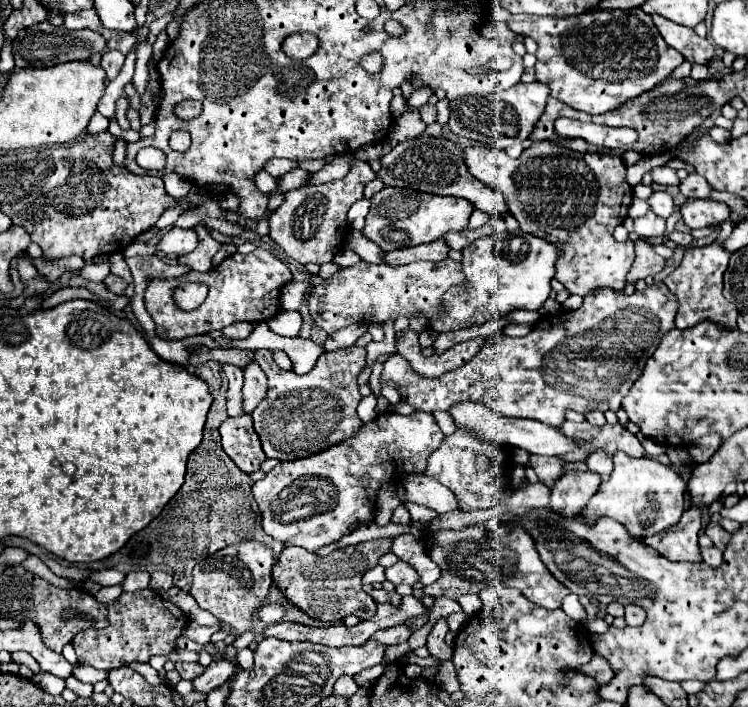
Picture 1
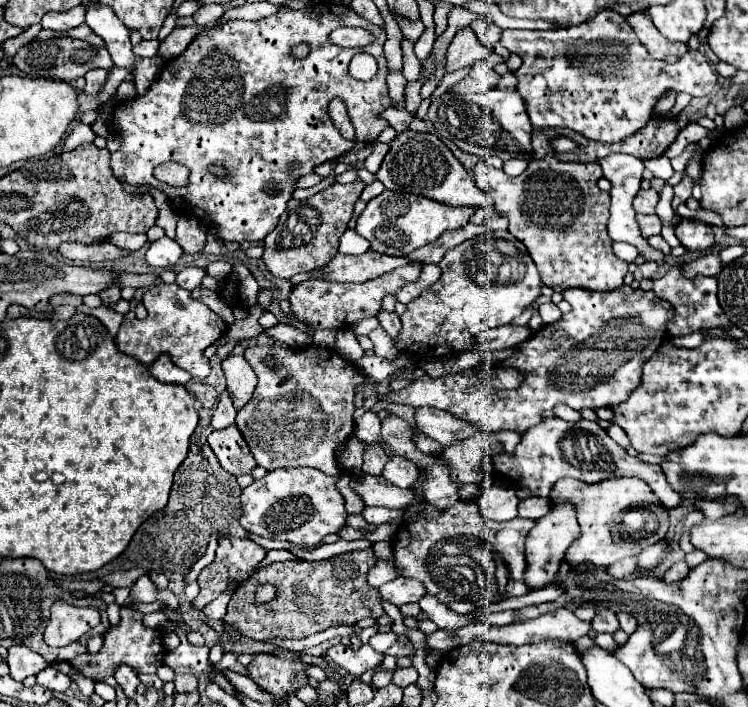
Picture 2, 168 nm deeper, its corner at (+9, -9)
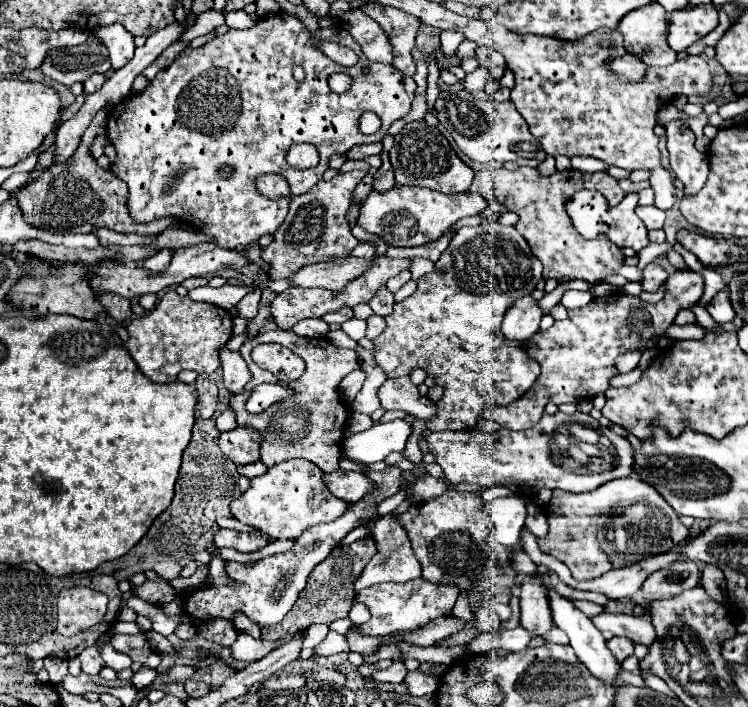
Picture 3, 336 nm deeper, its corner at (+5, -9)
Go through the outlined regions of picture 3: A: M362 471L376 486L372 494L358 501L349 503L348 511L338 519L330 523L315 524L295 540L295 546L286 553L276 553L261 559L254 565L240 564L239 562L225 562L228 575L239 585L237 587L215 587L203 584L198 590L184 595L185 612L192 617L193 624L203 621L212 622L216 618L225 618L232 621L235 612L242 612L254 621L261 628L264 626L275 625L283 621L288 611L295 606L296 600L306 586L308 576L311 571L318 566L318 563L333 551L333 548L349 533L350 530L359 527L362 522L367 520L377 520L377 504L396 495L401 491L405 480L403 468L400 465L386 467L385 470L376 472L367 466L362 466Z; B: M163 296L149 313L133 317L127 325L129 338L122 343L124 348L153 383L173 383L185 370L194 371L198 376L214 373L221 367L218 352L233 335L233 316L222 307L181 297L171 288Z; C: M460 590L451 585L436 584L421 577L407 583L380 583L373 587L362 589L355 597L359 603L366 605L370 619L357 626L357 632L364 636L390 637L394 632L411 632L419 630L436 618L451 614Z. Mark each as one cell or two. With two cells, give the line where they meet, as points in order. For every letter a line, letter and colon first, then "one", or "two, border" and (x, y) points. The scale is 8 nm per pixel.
A: one
B: one
C: one

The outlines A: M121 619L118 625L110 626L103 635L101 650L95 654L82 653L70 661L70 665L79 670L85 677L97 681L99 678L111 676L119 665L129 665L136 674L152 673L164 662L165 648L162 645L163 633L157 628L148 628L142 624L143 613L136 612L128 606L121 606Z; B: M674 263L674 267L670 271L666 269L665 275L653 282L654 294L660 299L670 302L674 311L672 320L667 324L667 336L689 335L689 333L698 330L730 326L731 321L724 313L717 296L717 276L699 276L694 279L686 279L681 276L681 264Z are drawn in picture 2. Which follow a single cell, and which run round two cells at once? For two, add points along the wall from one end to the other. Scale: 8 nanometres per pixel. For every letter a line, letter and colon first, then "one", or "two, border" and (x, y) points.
A: one
B: one

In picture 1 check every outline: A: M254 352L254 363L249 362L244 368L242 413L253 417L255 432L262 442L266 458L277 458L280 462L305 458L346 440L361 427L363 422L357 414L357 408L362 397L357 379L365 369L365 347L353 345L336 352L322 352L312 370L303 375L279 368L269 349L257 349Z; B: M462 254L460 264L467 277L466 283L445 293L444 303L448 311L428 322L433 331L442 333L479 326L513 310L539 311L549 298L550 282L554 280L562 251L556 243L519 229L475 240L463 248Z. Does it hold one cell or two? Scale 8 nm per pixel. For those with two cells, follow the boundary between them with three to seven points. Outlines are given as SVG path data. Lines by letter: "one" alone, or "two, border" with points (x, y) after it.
A: two, border (254, 363), (265, 374), (268, 389), (266, 396), (251, 414)
B: one

